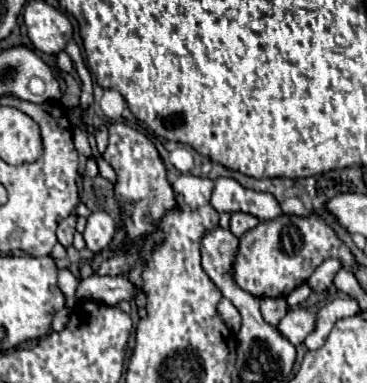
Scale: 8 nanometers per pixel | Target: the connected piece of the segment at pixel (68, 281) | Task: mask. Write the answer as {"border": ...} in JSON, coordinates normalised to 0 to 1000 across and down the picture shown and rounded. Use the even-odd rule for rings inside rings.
{"border":[[[166,702],[161,708],[161,749],[166,749],[166,760],[177,765],[177,775],[183,775],[183,802],[193,807],[204,791],[204,755],[210,755],[210,739],[215,739],[215,728],[188,708],[188,702]]]}

